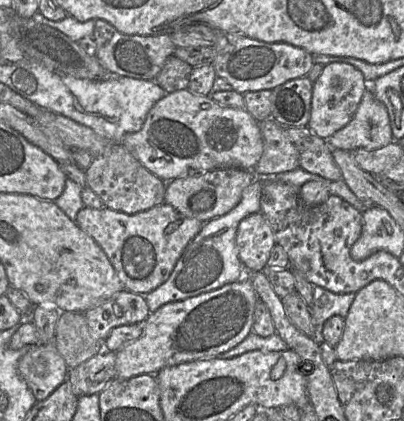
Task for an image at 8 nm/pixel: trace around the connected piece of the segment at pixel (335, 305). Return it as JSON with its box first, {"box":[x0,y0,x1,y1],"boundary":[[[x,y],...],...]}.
{"box":[309,286,356,334],"boundary":[[[313,286],[313,303],[309,307],[309,312],[319,334],[324,322],[330,317],[347,316],[355,295],[356,293],[336,294],[322,287]]]}

